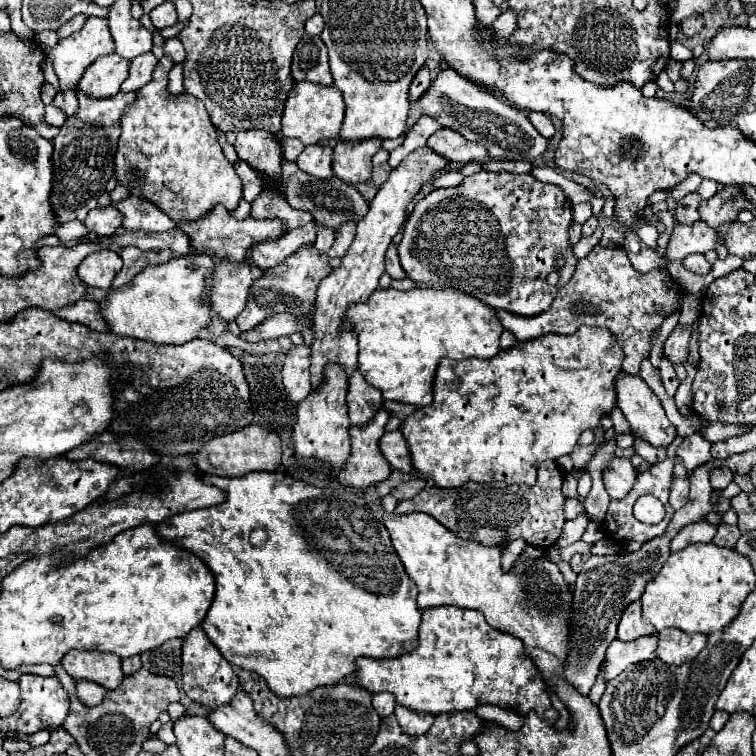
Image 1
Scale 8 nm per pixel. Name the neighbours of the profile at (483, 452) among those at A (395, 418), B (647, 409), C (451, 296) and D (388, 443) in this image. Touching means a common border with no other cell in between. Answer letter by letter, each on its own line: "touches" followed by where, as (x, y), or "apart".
A: touches (405, 418)
B: touches (615, 387)
C: touches (453, 359)
D: touches (408, 449)

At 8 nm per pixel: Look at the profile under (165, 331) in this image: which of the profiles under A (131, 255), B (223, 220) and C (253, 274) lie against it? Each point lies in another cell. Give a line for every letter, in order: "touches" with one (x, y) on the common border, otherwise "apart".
A: touches (142, 270)
B: touches (208, 253)
C: touches (209, 288)

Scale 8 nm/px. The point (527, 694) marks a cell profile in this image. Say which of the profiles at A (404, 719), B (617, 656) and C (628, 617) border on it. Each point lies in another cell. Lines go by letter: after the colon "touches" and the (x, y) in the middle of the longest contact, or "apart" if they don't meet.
A: touches (415, 710)
B: apart
C: apart

